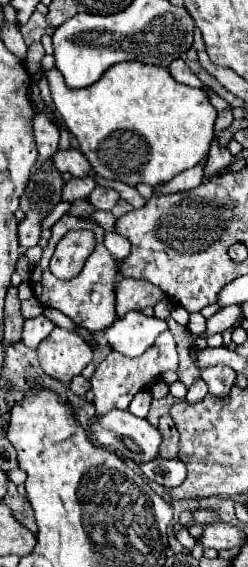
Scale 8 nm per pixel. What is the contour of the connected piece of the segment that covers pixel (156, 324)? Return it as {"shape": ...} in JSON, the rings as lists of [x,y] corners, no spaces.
{"shape":[[[140,311],[126,313],[124,317],[116,319],[112,327],[92,333],[96,343],[102,347],[104,341],[112,345],[114,351],[126,355],[126,357],[140,357],[156,337],[166,331],[166,321],[158,317],[146,317]]]}

